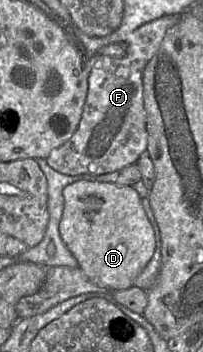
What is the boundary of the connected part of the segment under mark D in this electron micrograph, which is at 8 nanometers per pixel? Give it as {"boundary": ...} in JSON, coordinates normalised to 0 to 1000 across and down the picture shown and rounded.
{"boundary":[[[384,511],[310,537],[315,591],[291,662],[384,744],[384,759],[473,810],[542,830],[611,824],[660,798],[754,727],[768,685],[759,653],[709,602],[695,565],[650,528]]]}

